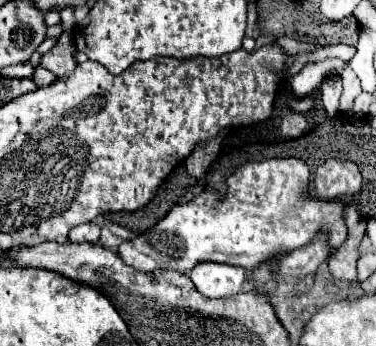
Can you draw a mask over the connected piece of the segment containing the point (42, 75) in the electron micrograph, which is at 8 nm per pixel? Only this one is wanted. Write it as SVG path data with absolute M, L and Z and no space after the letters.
M37 67L31 79L35 81L35 85L37 85L37 87L43 87L43 85L49 85L49 83L53 83L53 79L57 79L57 77L55 77L53 73L49 73L47 69L41 69L41 67Z

